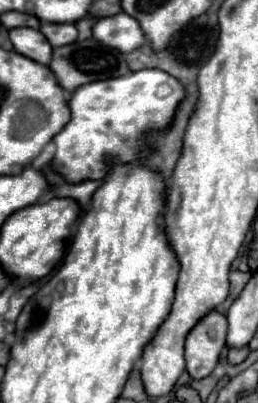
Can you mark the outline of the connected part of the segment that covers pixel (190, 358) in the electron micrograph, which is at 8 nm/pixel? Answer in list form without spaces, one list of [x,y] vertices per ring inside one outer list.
[[[211,311],[205,315],[187,335],[185,361],[191,379],[205,379],[217,365],[219,353],[225,347],[227,319],[225,315]]]

